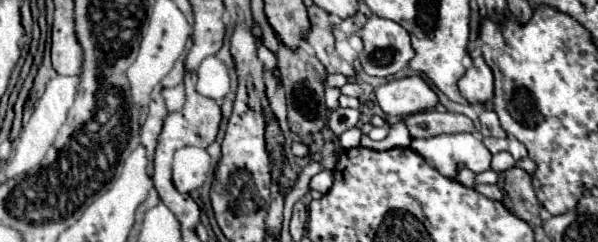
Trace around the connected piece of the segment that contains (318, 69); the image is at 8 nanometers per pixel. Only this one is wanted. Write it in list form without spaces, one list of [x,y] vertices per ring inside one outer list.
[[[280,42],[276,56],[278,56],[280,78],[282,78],[282,84],[286,90],[290,130],[296,134],[320,132],[328,120],[328,108],[324,104],[324,86],[322,86],[322,78],[326,74],[326,68],[312,52],[306,52],[302,48],[288,50],[288,46],[284,46],[284,42]]]

